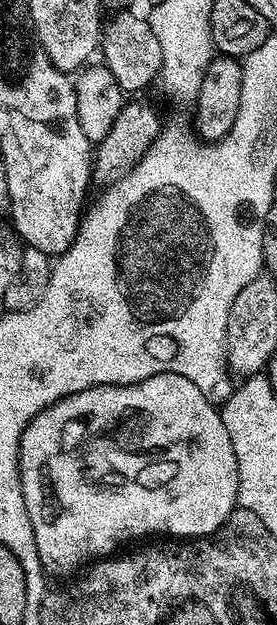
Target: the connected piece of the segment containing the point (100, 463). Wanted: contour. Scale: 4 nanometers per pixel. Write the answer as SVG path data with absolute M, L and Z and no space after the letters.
M166 372L165 374L157 374L153 378L145 378L140 384L98 384L89 390L81 390L77 394L69 394L65 398L61 398L56 404L50 404L45 410L36 412L34 418L27 424L27 428L23 432L23 437L19 443L19 473L21 474L21 490L25 498L25 506L29 510L29 518L33 526L33 538L37 542L37 554L41 558L41 566L44 573L55 576L70 577L74 568L82 569L84 566L90 565L92 562L98 561L100 558L110 557L112 554L118 553L130 540L139 540L142 536L151 536L147 538L198 538L201 536L212 536L221 525L229 518L229 514L237 506L239 499L239 479L237 478L237 454L233 454L233 442L229 442L229 430L225 430L225 422L223 421L223 413L216 405L212 404L209 398L205 398L205 394L201 394L201 390L197 390L197 386L193 386L193 382L189 382L189 378L181 378L181 374L173 374Z

